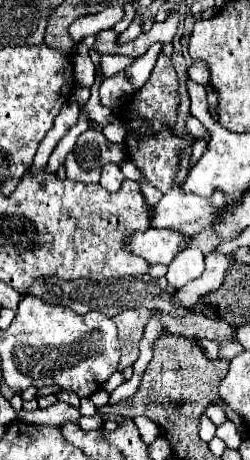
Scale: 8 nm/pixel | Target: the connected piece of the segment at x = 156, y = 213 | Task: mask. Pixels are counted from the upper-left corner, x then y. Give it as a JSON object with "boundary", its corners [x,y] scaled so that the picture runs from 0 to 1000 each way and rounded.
{"boundary":[[[688,407],[616,450],[600,493],[720,502],[752,515],[808,507],[864,467],[864,450],[896,441],[896,424],[864,415],[848,433],[800,433],[792,424],[736,424],[720,407]]]}

